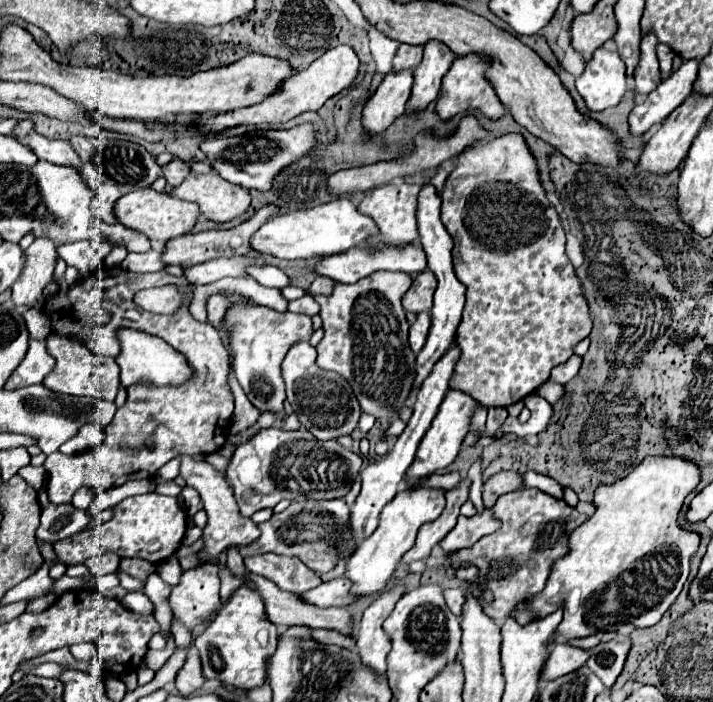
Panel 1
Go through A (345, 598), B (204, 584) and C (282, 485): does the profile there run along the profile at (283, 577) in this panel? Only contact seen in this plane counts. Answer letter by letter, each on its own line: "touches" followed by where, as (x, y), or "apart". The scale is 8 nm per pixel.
A: touches (311, 588)
B: apart
C: apart

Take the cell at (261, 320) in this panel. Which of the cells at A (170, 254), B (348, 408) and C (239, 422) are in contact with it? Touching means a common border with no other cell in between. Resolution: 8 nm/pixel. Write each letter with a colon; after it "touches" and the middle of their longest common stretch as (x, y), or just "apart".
A: apart
B: touches (282, 363)
C: touches (246, 393)

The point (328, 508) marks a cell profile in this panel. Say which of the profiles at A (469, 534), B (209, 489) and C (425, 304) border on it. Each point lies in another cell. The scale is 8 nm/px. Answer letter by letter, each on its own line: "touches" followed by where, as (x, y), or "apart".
A: apart
B: touches (253, 540)
C: apart

